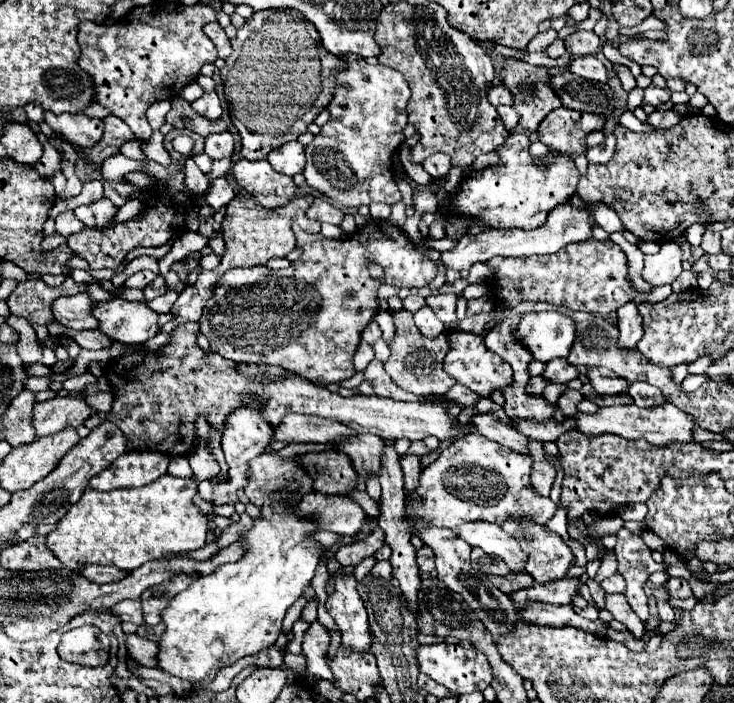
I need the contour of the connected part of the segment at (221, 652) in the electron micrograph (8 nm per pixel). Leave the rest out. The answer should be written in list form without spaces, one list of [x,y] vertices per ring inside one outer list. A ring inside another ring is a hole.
[[[262,507],[262,517],[254,519],[252,531],[242,535],[242,541],[248,547],[246,555],[236,563],[218,567],[218,571],[214,571],[212,575],[194,579],[194,583],[186,591],[176,595],[160,613],[166,629],[158,639],[158,669],[190,683],[208,683],[222,667],[228,667],[246,655],[256,655],[266,647],[272,647],[282,633],[282,621],[288,607],[302,595],[302,591],[314,577],[322,547],[306,535],[318,529],[318,523],[298,517],[294,509],[278,515],[272,507]]]

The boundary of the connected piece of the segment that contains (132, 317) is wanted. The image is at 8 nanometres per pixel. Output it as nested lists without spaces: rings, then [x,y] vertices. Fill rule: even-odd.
[[[126,299],[102,301],[92,307],[92,315],[100,321],[98,331],[116,343],[146,343],[158,333],[158,313],[146,303]]]

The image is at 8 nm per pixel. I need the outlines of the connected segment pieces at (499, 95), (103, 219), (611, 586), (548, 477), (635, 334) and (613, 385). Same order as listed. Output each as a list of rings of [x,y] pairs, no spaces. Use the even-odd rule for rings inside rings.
[[[498,85],[498,87],[490,87],[490,103],[492,105],[512,105],[514,103],[514,97],[510,93],[510,89],[506,89],[504,85]]]
[[[98,199],[98,201],[92,201],[92,203],[80,205],[74,213],[86,227],[104,229],[104,227],[112,225],[112,221],[116,219],[118,207],[110,199]]]
[[[620,573],[604,579],[600,585],[602,585],[606,595],[610,595],[610,593],[624,593],[626,591],[626,581],[624,581],[624,577]]]
[[[530,441],[530,453],[534,459],[532,465],[532,473],[530,473],[530,487],[538,493],[548,497],[552,491],[552,483],[556,477],[556,469],[552,469],[552,465],[548,465],[548,461],[544,459],[544,451],[542,451],[542,443],[532,443]]]
[[[626,303],[624,307],[620,307],[618,311],[618,331],[620,331],[620,349],[632,349],[636,347],[636,343],[642,339],[644,331],[642,331],[642,317],[638,315],[638,307],[634,303]]]
[[[590,367],[588,379],[598,395],[620,395],[628,391],[628,381],[614,375],[614,371],[606,371],[602,367]]]

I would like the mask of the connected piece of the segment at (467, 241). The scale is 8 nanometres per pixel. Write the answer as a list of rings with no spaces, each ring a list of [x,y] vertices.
[[[564,203],[558,205],[554,211],[550,211],[546,223],[538,229],[484,229],[478,235],[468,235],[464,233],[458,241],[458,245],[446,253],[442,253],[442,265],[438,267],[440,271],[444,271],[446,267],[452,269],[470,269],[476,261],[490,261],[494,257],[528,257],[528,255],[552,255],[558,249],[562,249],[568,243],[580,243],[580,241],[588,241],[592,239],[592,227],[596,225],[596,219],[592,215],[592,211],[576,207],[572,203]]]

